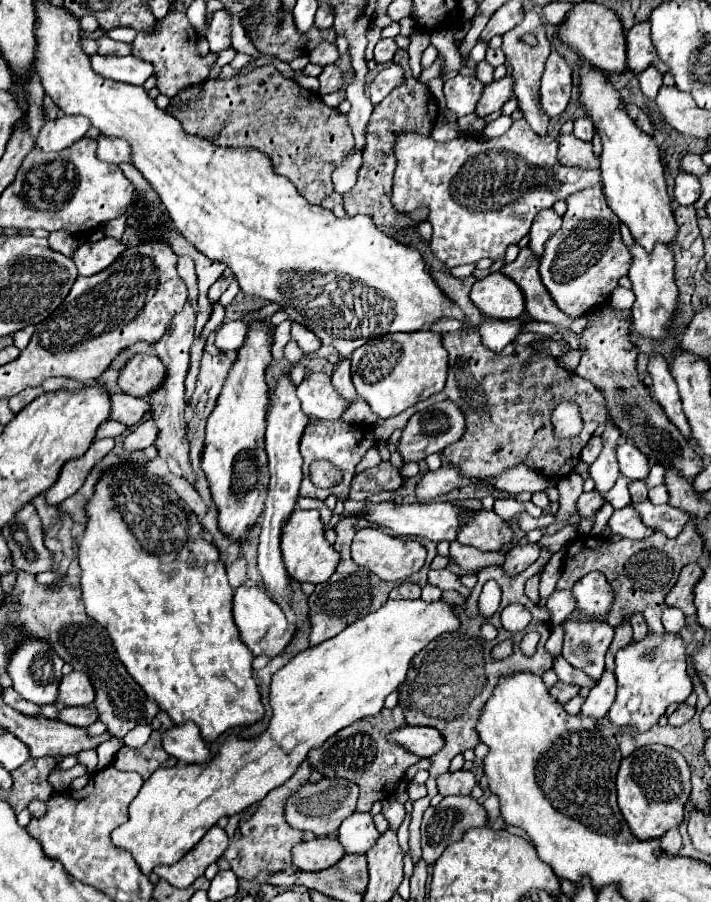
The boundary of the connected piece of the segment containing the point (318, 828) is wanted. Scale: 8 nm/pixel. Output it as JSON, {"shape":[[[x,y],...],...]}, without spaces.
{"shape":[[[324,778],[320,782],[306,782],[304,786],[300,786],[300,790],[296,790],[288,798],[284,816],[286,816],[286,822],[296,830],[302,830],[314,836],[330,836],[338,832],[342,820],[354,812],[356,800],[358,800],[358,786],[354,782],[344,778],[332,778],[332,780]]]}

